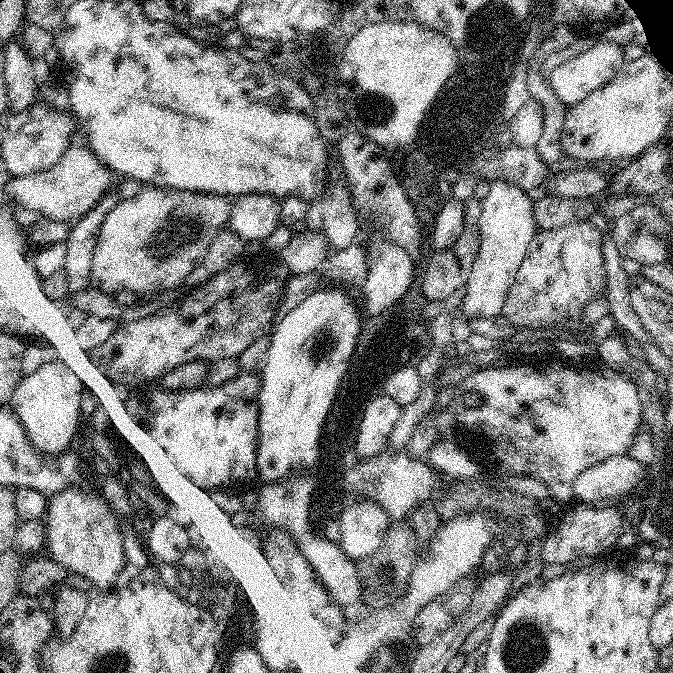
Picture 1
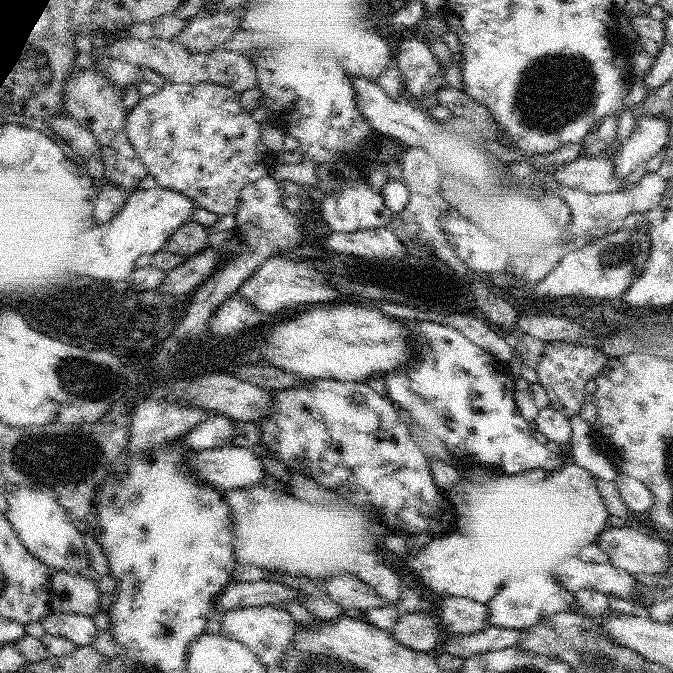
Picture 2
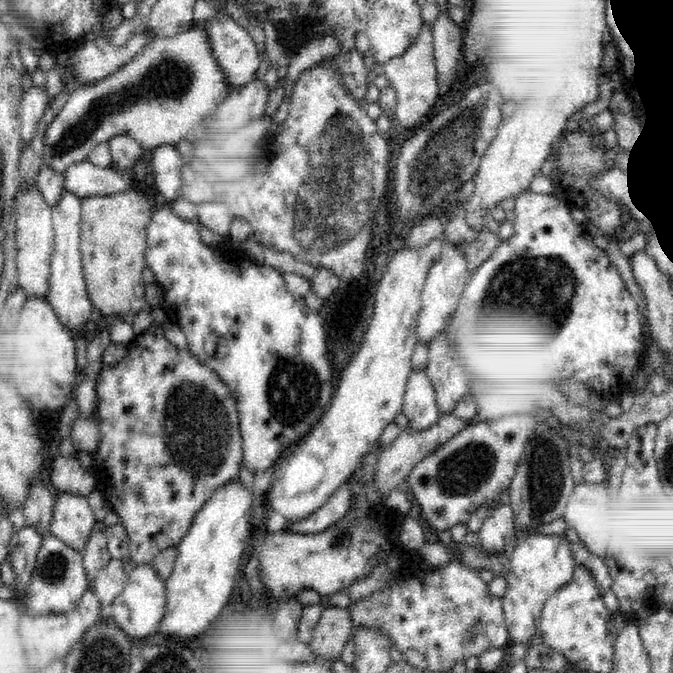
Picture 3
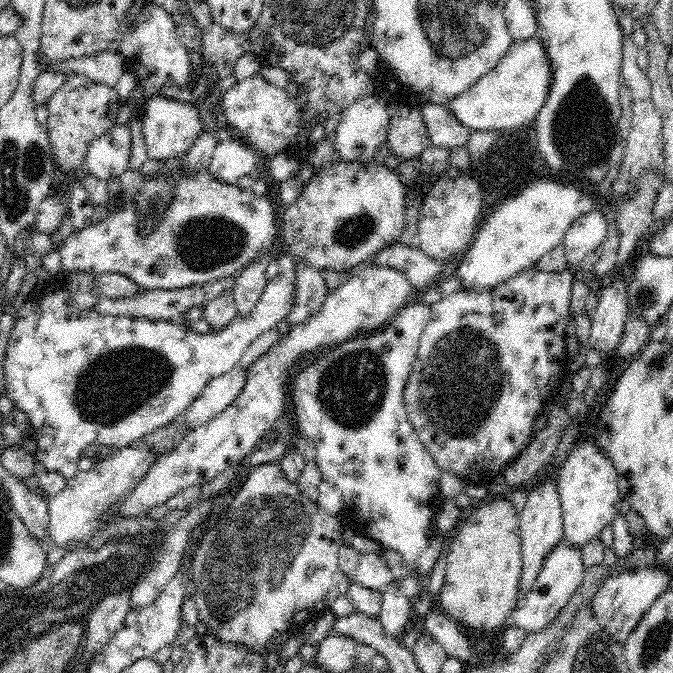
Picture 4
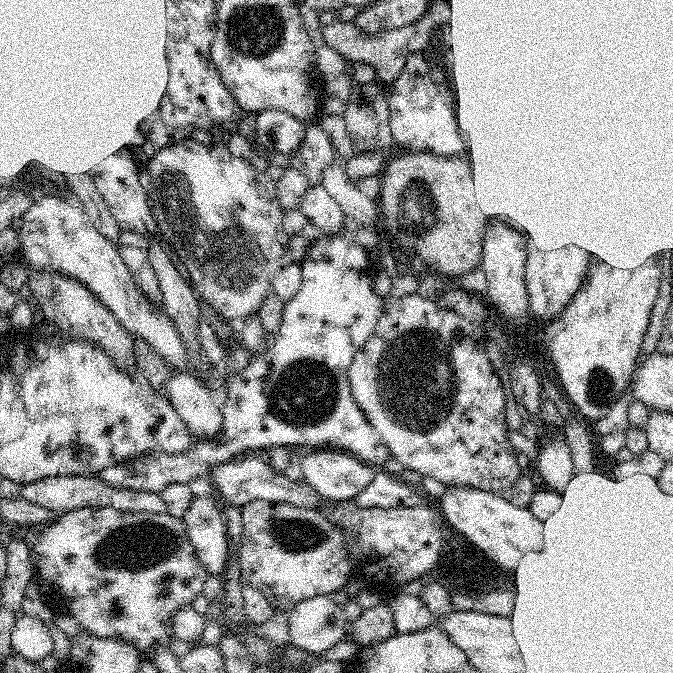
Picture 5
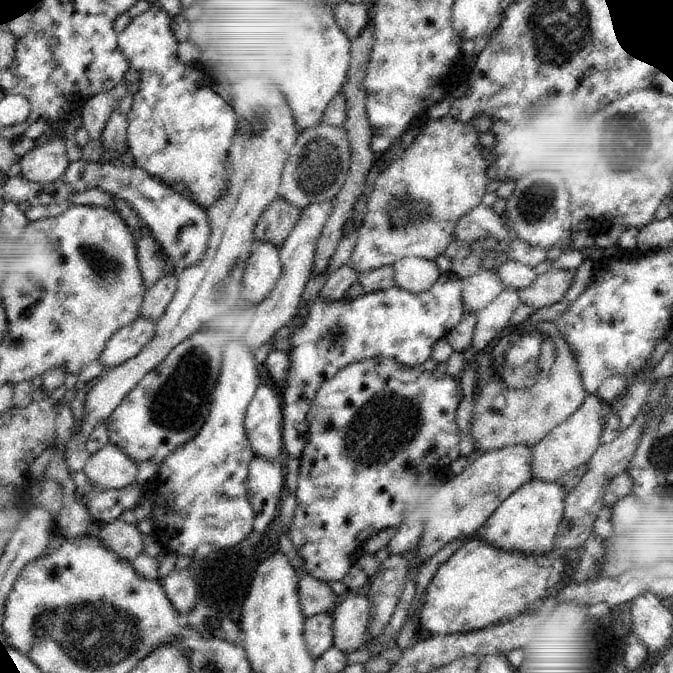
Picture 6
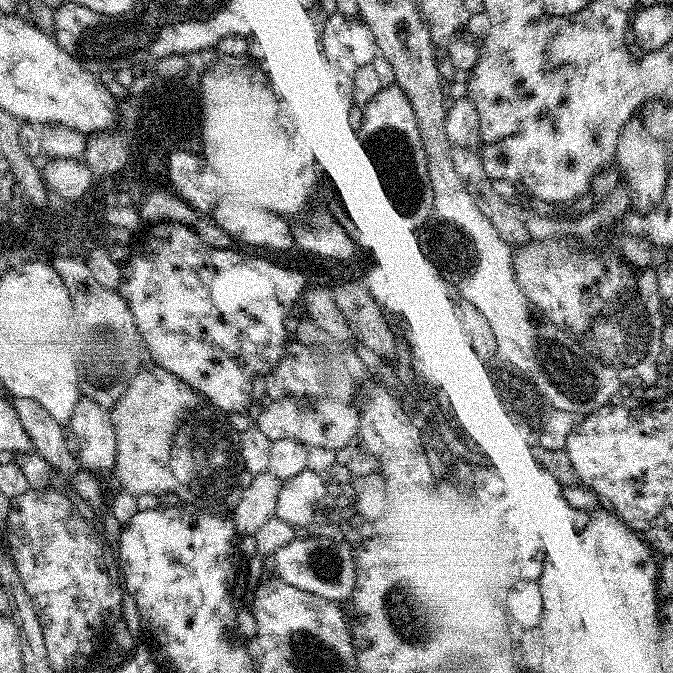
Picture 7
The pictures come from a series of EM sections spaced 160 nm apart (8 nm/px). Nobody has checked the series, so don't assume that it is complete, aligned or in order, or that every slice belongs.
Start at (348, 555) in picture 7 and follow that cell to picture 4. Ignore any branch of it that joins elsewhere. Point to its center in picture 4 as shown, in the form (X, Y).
(336, 654)

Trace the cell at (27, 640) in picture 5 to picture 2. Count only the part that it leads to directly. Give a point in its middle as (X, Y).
(362, 53)

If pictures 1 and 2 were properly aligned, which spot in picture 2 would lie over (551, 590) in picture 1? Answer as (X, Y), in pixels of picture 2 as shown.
(499, 73)

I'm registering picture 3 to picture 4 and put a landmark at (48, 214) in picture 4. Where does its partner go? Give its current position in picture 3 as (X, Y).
(640, 446)

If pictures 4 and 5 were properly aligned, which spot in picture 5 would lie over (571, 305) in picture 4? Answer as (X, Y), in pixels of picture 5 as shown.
(520, 444)

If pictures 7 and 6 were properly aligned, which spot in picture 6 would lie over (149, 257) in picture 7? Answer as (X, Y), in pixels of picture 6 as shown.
(349, 520)

